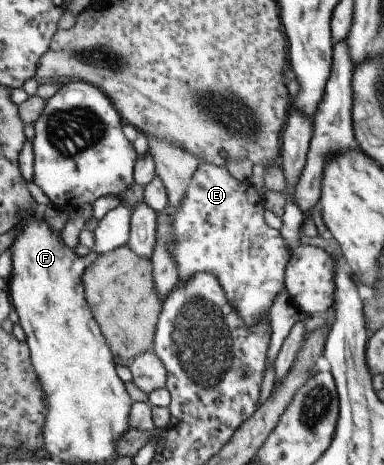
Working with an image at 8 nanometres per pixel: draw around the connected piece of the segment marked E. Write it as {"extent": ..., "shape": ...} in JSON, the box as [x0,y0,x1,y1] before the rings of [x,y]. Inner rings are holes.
{"extent":[169,162,290,330],"shape":[[[199,162],[197,168],[193,171],[192,177],[187,183],[187,188],[185,188],[185,194],[183,194],[183,198],[181,198],[179,208],[176,208],[174,211],[170,210],[171,216],[169,216],[169,220],[171,220],[171,240],[173,240],[171,256],[173,256],[175,266],[177,266],[178,280],[181,280],[181,282],[187,282],[187,280],[189,280],[195,272],[207,272],[207,274],[211,274],[211,276],[219,282],[219,286],[223,288],[223,294],[225,294],[225,300],[227,300],[229,306],[231,306],[231,308],[239,314],[241,322],[243,322],[249,330],[251,330],[251,328],[253,328],[259,320],[263,320],[265,316],[268,316],[269,308],[271,308],[271,304],[273,304],[275,296],[277,296],[279,292],[283,292],[284,266],[290,253],[290,250],[287,246],[285,246],[285,242],[283,242],[283,238],[281,238],[279,231],[277,229],[270,228],[265,223],[265,220],[263,220],[263,211],[262,197],[255,192],[255,188],[251,186],[248,179],[239,182],[239,180],[235,180],[235,178],[229,174],[224,166],[213,166],[213,164]]]}

